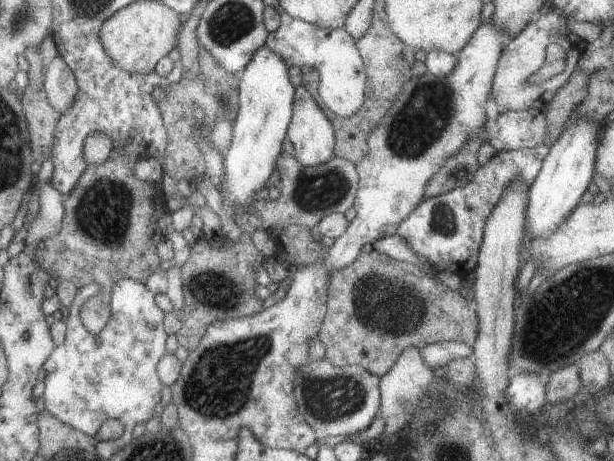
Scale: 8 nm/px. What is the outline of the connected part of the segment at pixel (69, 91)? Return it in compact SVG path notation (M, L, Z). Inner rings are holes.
M61 56L45 64L42 81L47 101L55 111L63 113L73 105L77 93L76 79Z

